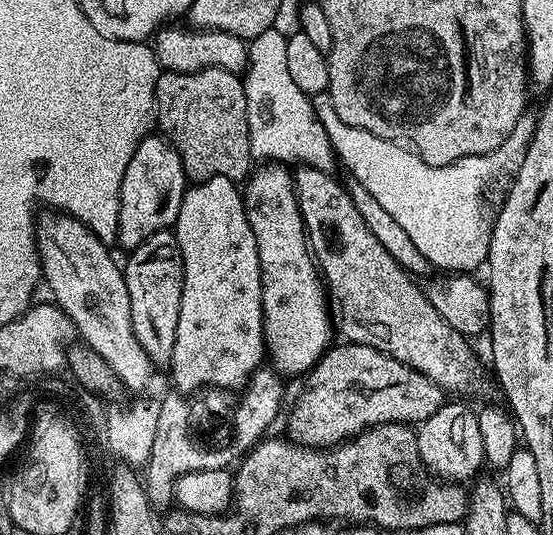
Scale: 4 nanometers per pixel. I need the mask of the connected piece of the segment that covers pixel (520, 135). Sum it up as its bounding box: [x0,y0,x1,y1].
[344,115,536,274]

